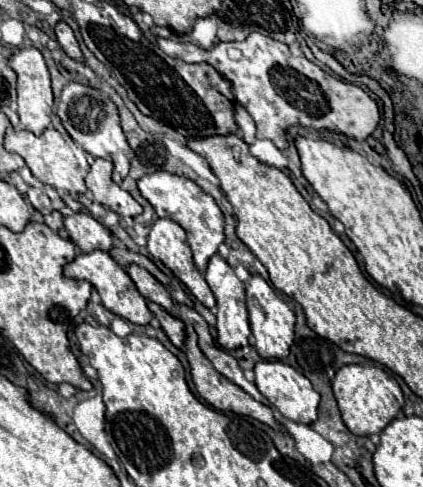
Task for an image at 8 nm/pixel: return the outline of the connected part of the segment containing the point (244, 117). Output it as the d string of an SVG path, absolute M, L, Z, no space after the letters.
M235 110L235 118L237 118L237 122L241 124L243 122L243 126L239 126L239 136L247 142L247 144L251 144L253 140L255 140L255 124L253 124L253 118L243 110Z

